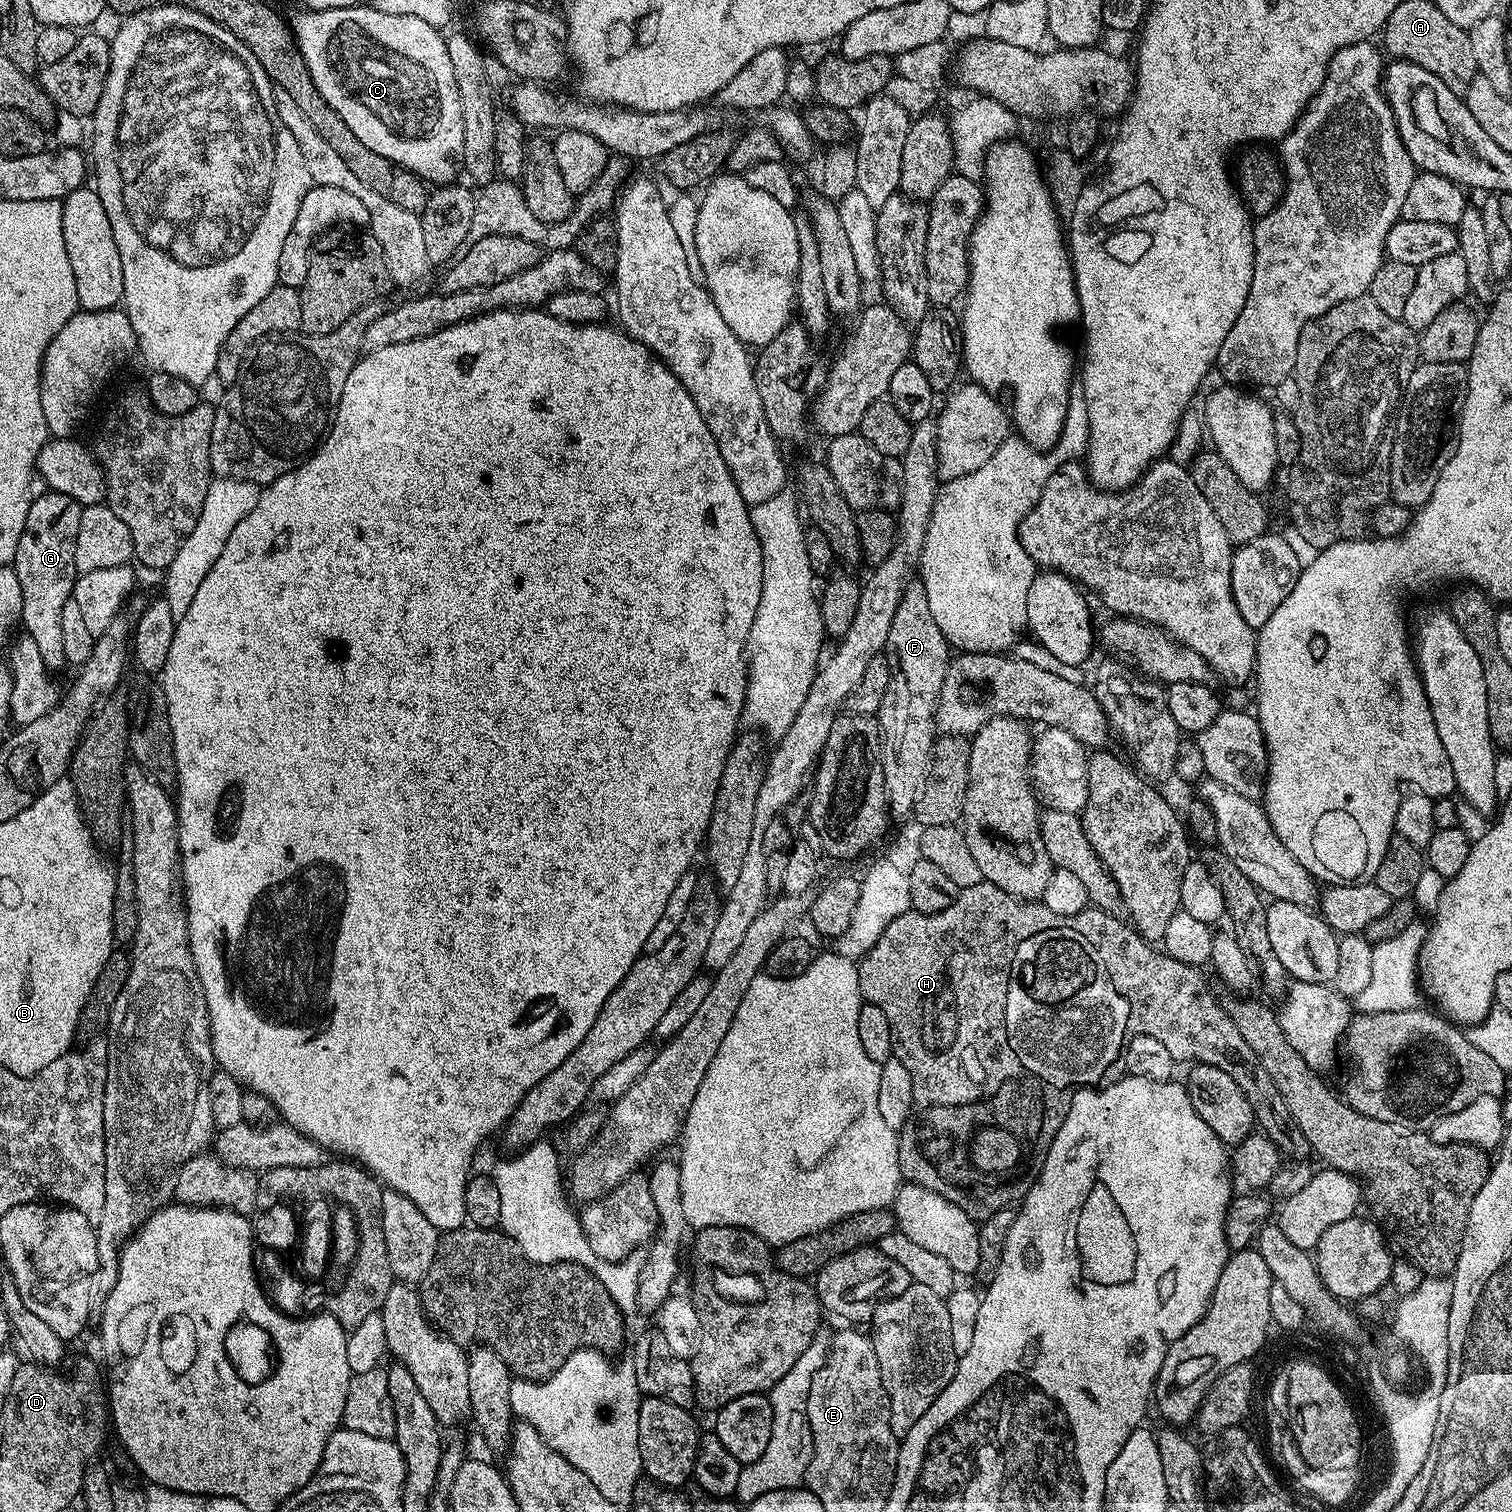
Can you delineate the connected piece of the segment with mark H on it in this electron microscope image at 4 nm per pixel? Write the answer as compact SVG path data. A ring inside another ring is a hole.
M983 879L974 886L959 889L954 899L941 912L909 910L894 918L894 922L890 922L890 926L882 930L878 942L874 942L867 956L859 957L858 986L861 997L867 1003L878 1006L882 1014L886 1014L886 1022L890 1022L893 1057L899 1058L902 1066L910 1070L910 1078L914 1082L912 1114L899 1133L900 1175L905 1181L926 1186L926 1190L934 1190L934 1194L942 1194L942 1198L954 1202L954 1206L961 1208L967 1216L977 1222L983 1222L986 1218L990 1218L990 1214L998 1214L998 1210L1013 1207L1023 1200L1024 1195L1032 1189L1033 1182L1039 1178L1042 1166L1046 1162L1046 1154L1054 1142L1054 1134L1058 1134L1068 1113L1070 1099L1068 1084L1096 1086L1101 1083L1098 1074L1102 1074L1102 1070L1111 1062L1110 1060L1117 1059L1121 1055L1118 1042L1126 1042L1122 1039L1122 1026L1132 1006L1146 1008L1146 1026L1150 1038L1158 1038L1158 1042L1162 1042L1162 1046L1170 1050L1173 1061L1188 1060L1187 1062L1206 1066L1218 1066L1218 1070L1230 1074L1230 1078L1234 1078L1234 1082L1242 1086L1246 1098L1250 1098L1253 1106L1265 1104L1266 1107L1272 1108L1274 1115L1281 1117L1285 1115L1282 1094L1278 1094L1278 1086L1274 1086L1274 1078L1266 1074L1256 1052L1250 1050L1246 1038L1242 1038L1229 1009L1223 1008L1212 997L1212 992L1208 989L1203 974L1200 973L1203 971L1195 964L1178 962L1163 950L1155 952L1152 949L1155 947L1141 938L1139 932L1129 927L1123 919L1120 921L1117 918L1118 916L1113 913L1103 912L1100 908L1091 906L1073 916L1055 916L1043 902L1019 900L1017 896L1006 894L1006 890L998 890L998 886ZM1020 932L1032 933L1020 940Z

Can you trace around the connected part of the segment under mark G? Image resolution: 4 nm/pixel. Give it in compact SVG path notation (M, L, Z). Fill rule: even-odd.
M44 490L37 495L30 506L30 514L26 514L26 522L22 530L22 538L18 538L18 550L14 567L18 574L18 583L22 585L22 628L30 638L34 638L38 650L42 654L42 662L50 670L65 667L66 661L62 650L62 606L71 600L76 585L77 570L74 562L74 546L78 538L78 522L82 505L74 498L61 492Z

